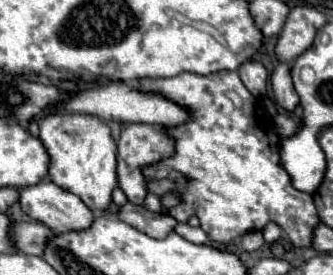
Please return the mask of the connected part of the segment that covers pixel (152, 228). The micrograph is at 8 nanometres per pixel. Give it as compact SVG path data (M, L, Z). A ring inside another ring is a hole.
M130 202L120 206L118 216L122 222L130 224L132 228L136 228L152 238L166 238L174 230L174 226L178 224L172 216L154 214L154 212L148 212L144 206L136 206Z

